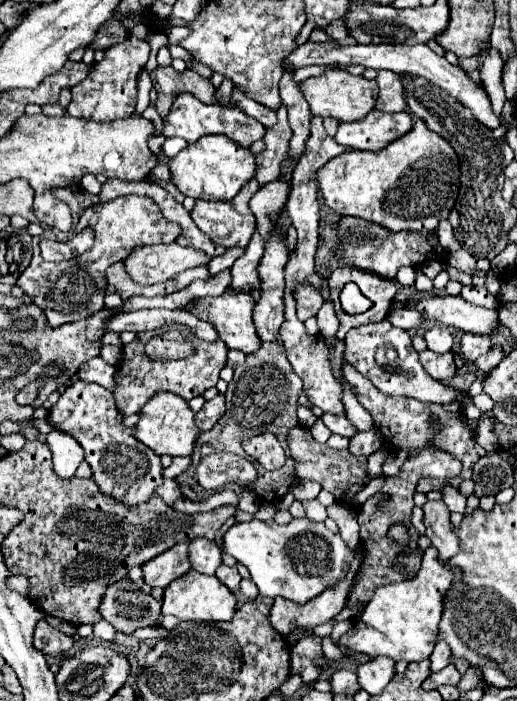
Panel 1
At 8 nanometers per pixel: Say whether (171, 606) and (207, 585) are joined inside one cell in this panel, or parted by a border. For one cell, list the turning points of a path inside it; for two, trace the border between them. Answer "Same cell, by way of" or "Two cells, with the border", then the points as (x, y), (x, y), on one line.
Same cell, by way of (191, 595)

